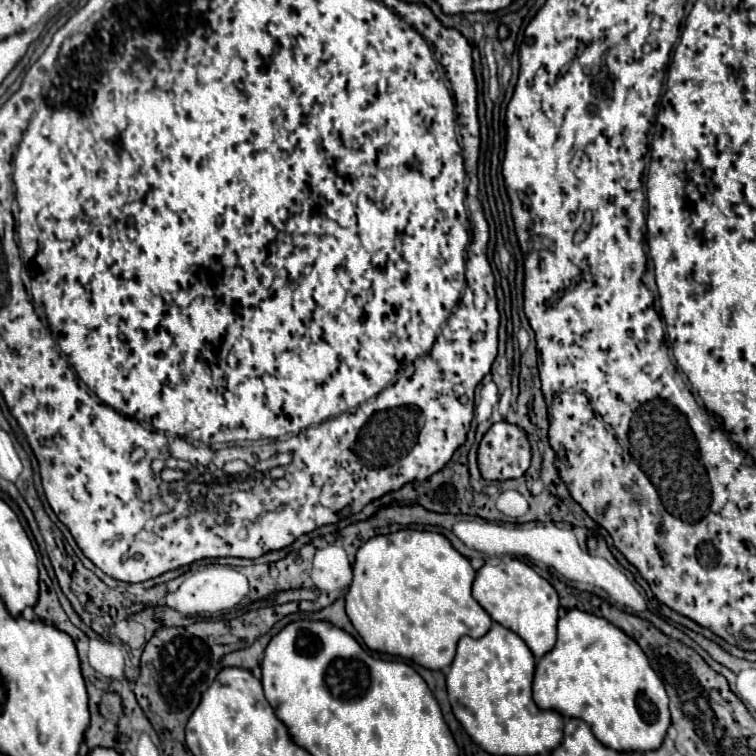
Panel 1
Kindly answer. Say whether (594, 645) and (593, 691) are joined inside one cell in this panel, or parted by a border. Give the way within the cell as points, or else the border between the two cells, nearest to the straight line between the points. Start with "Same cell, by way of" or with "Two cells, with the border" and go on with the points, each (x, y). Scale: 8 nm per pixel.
Same cell, by way of (588, 666)

